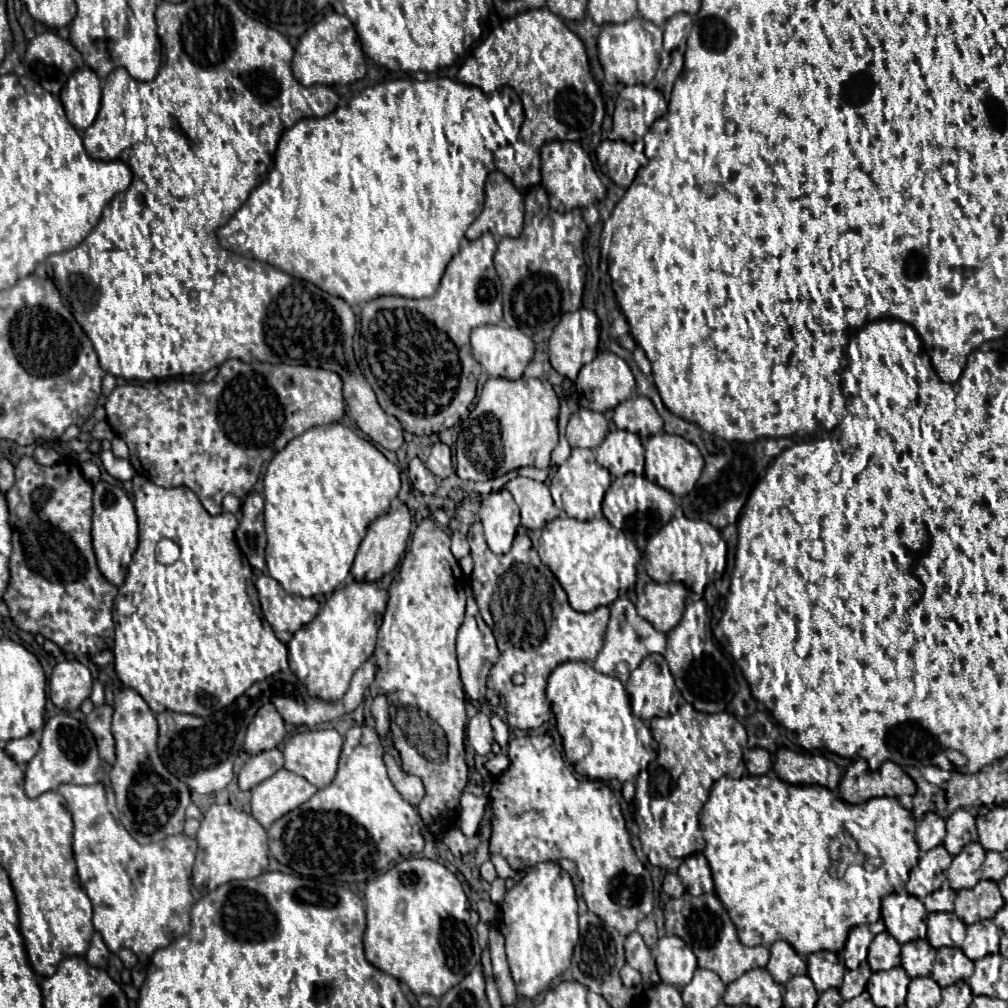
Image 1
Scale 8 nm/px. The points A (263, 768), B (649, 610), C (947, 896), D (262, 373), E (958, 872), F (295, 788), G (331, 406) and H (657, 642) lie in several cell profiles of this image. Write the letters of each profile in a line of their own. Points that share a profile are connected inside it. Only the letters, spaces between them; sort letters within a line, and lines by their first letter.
A
B
C
D G
E
F
H

